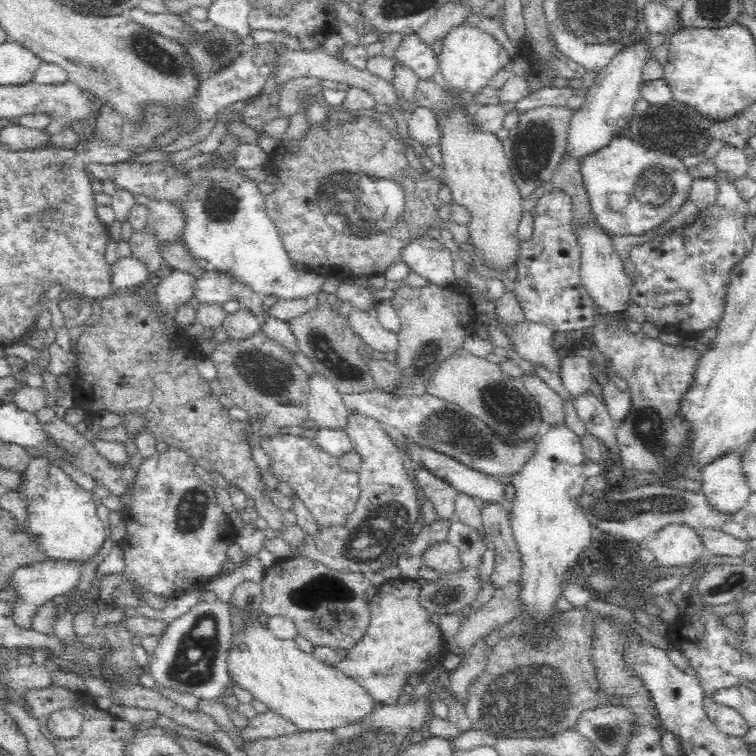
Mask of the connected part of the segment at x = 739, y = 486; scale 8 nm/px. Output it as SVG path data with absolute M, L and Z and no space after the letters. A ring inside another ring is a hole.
M734 452L701 471L700 491L710 509L729 519L743 508L752 494L743 483L740 456L738 452Z

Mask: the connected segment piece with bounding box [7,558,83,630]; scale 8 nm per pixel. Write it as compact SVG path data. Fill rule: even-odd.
M46 558L44 561L35 561L32 564L26 564L26 566L19 566L14 572L11 572L7 588L13 592L13 599L8 603L11 606L14 622L24 630L32 630L32 624L36 618L34 614L38 614L40 606L53 602L52 600L56 596L71 594L78 585L82 568L82 564Z

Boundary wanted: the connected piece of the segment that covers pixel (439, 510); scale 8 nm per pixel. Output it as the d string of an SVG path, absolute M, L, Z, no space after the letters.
M414 468L411 475L430 498L436 512L436 521L446 521L446 523L455 521L455 500L458 493L455 488L432 476L425 468Z

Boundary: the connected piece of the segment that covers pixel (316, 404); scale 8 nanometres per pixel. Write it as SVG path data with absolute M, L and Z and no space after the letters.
M316 372L309 378L309 388L311 394L307 403L308 420L320 428L345 432L349 426L351 413L346 409L336 387L327 377Z

